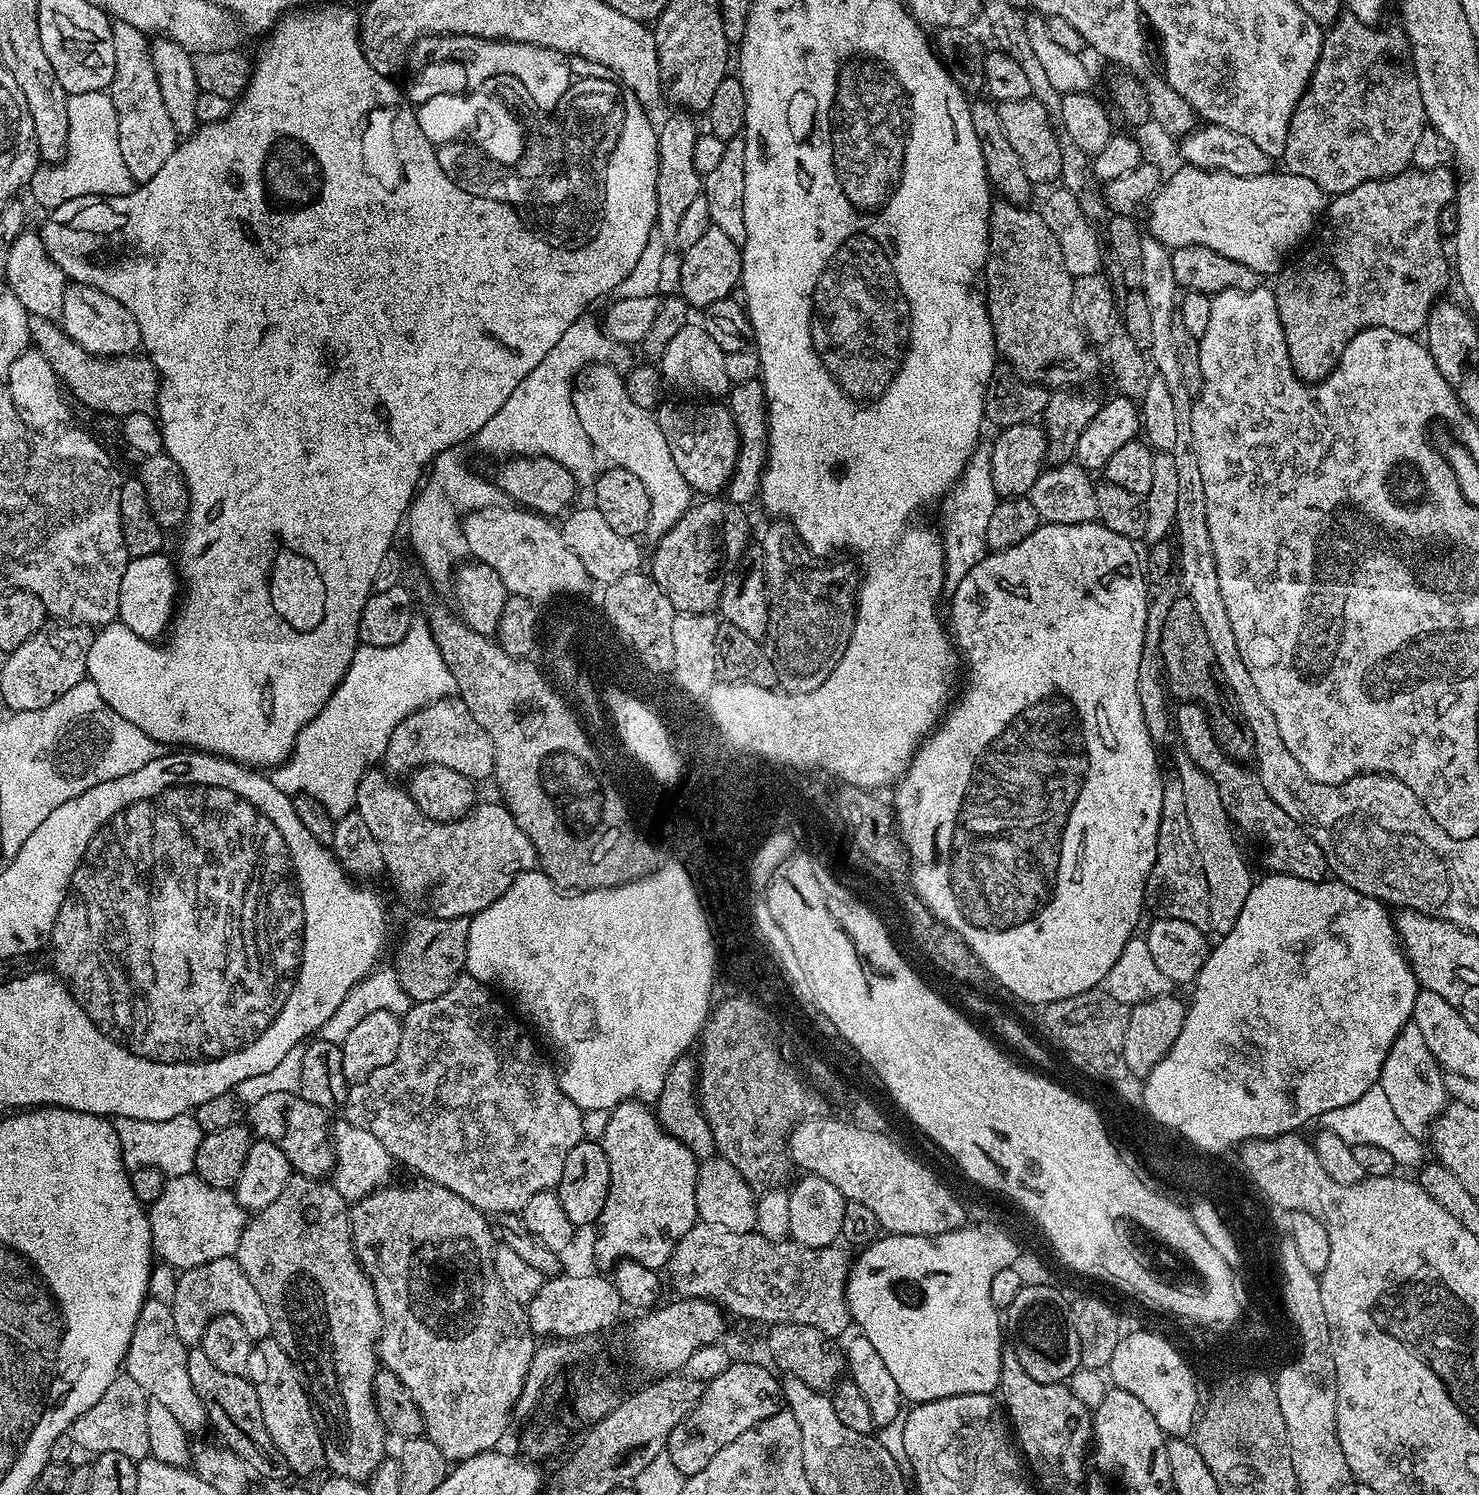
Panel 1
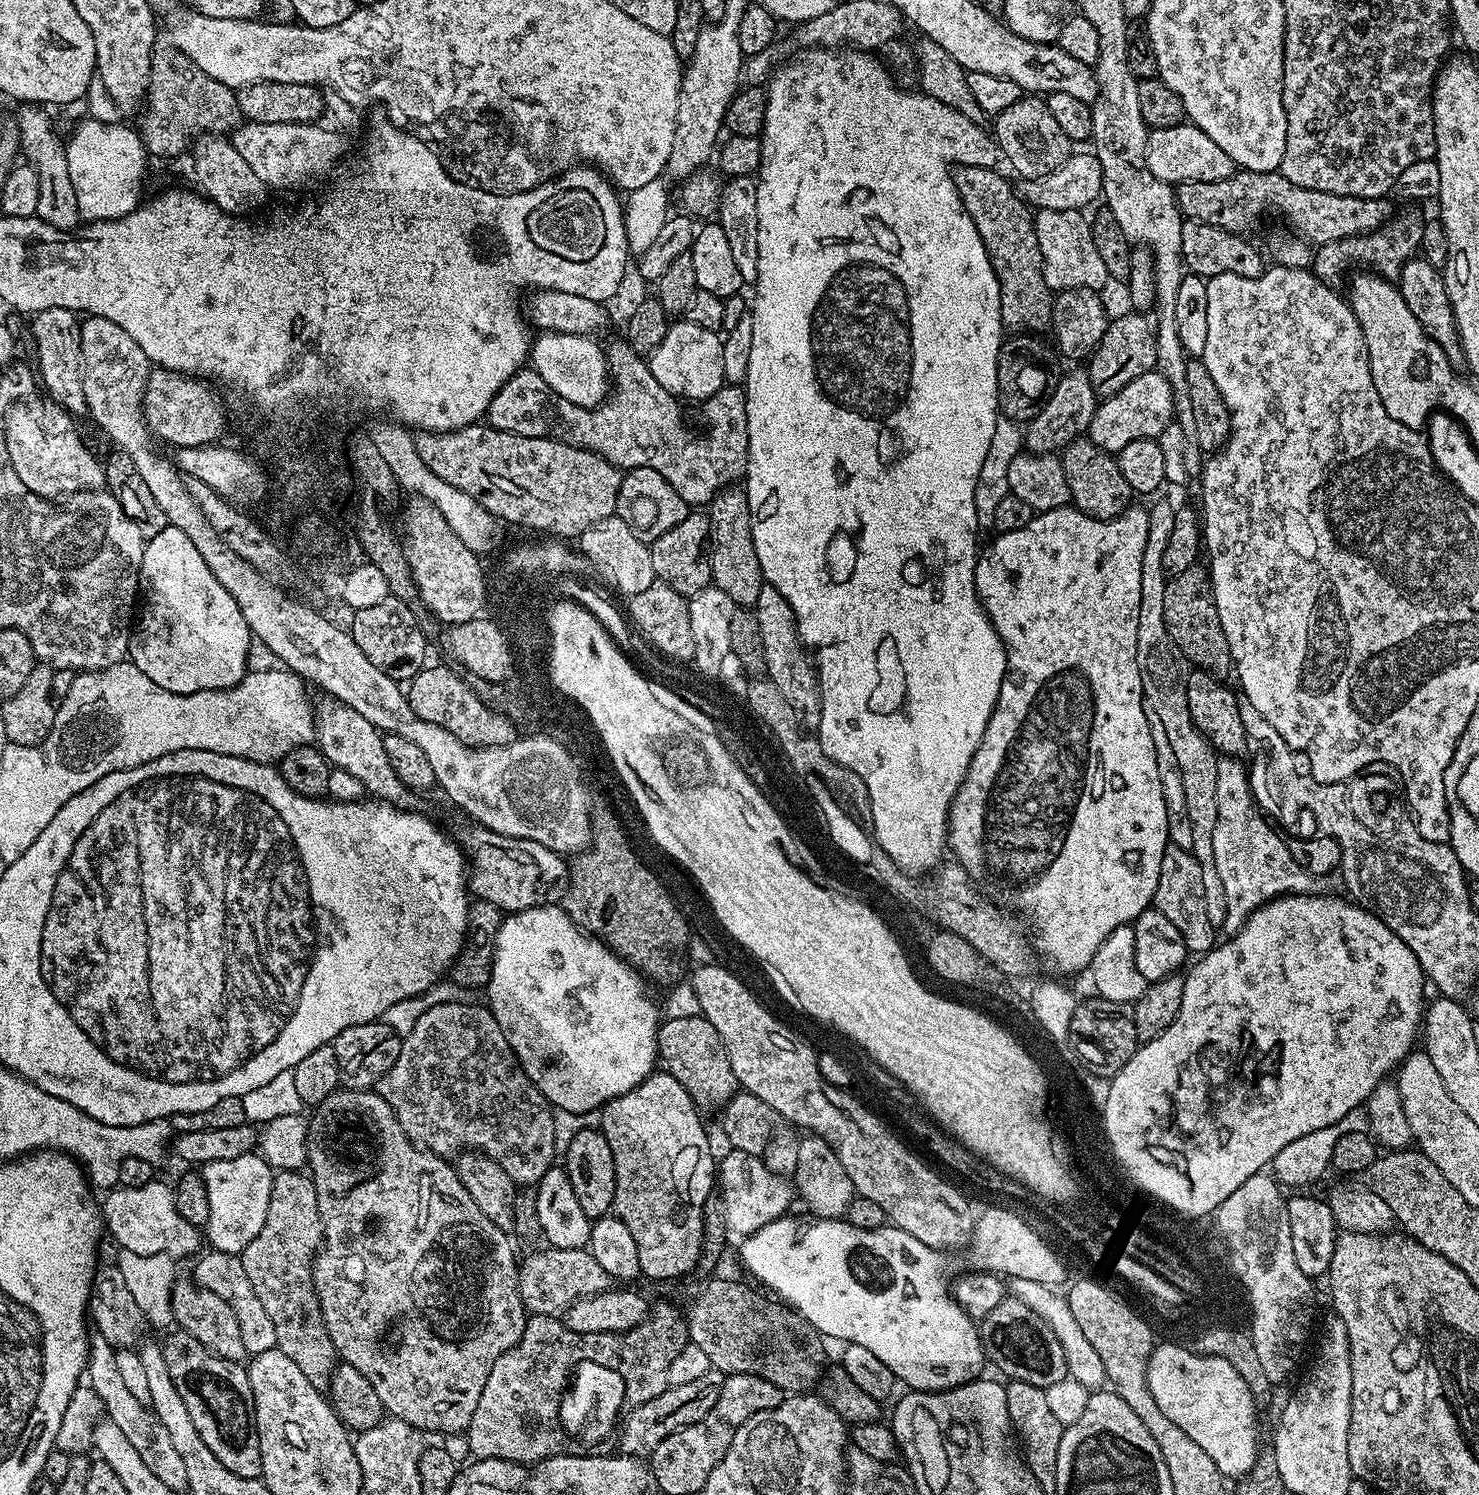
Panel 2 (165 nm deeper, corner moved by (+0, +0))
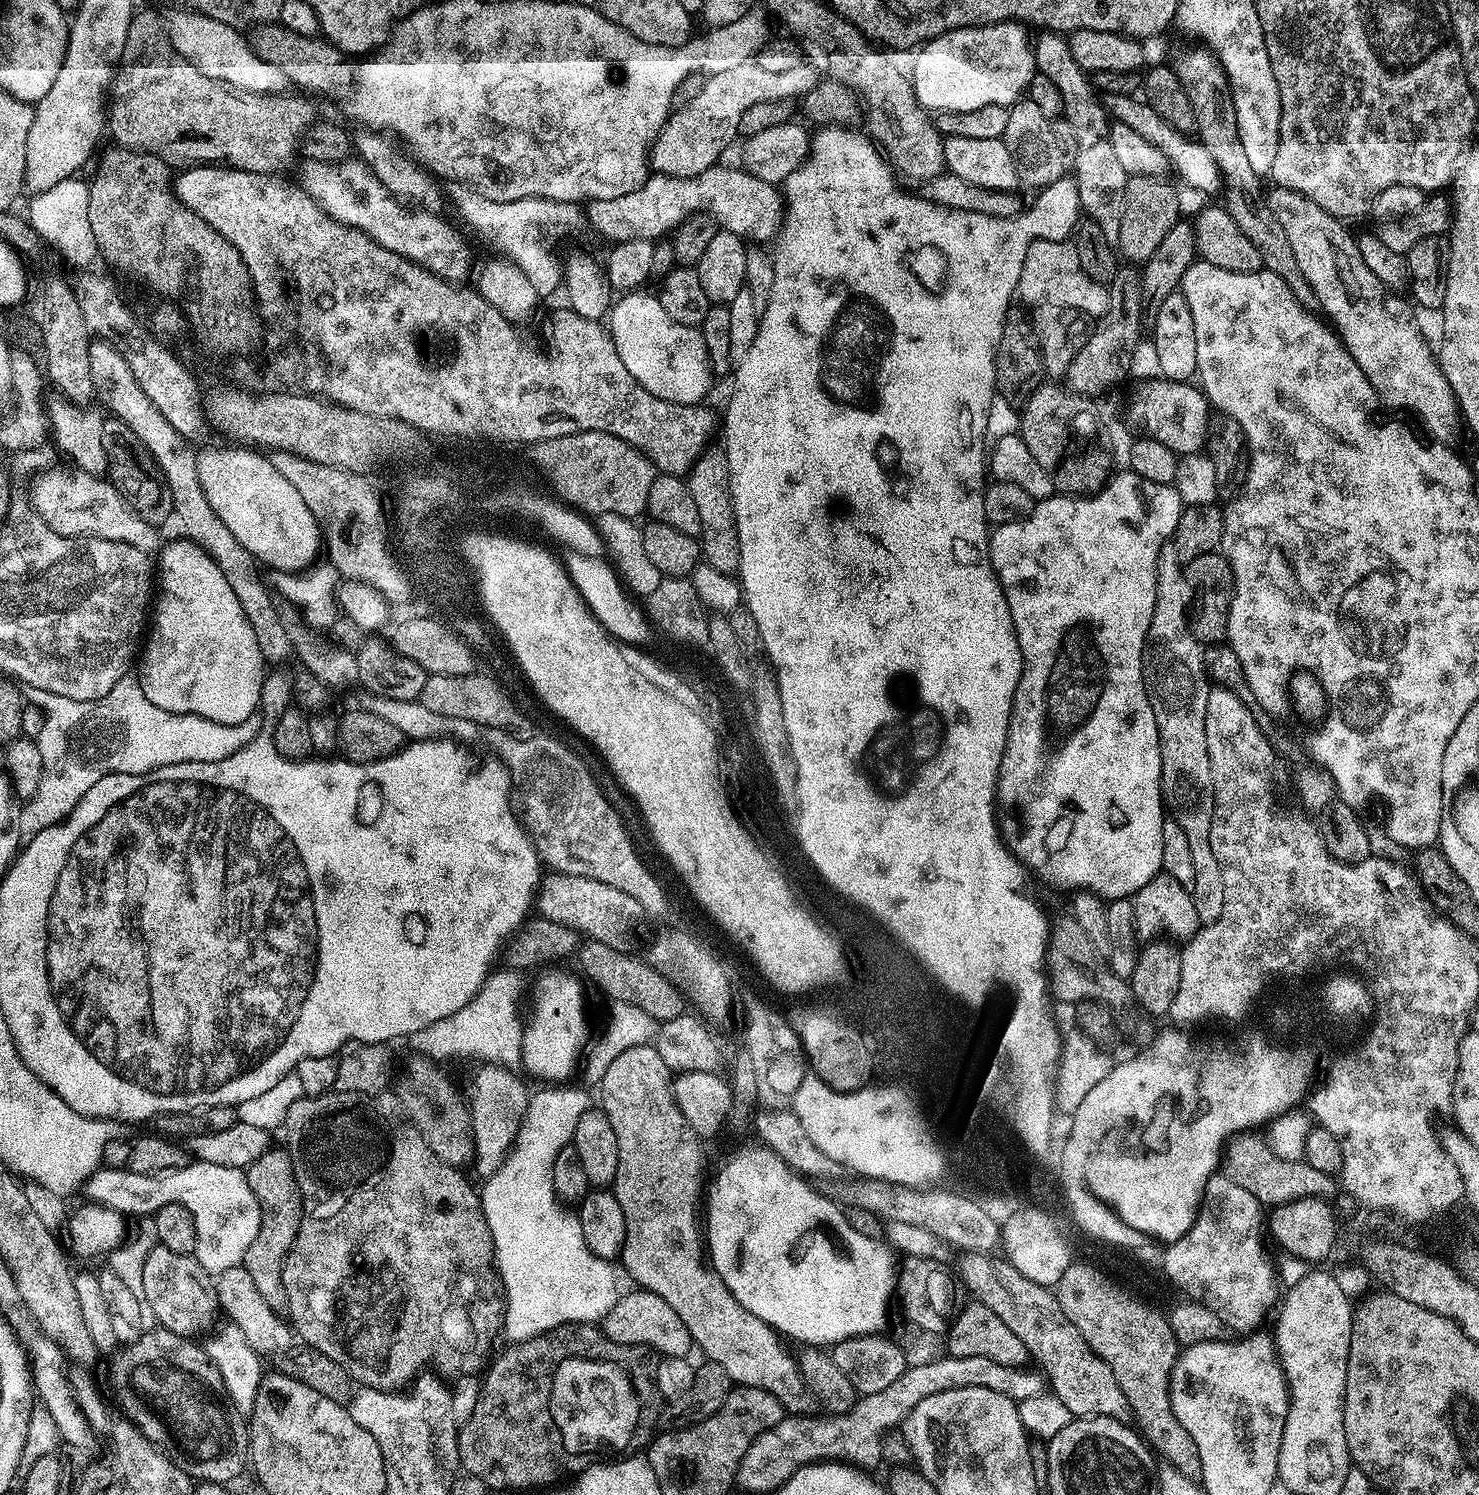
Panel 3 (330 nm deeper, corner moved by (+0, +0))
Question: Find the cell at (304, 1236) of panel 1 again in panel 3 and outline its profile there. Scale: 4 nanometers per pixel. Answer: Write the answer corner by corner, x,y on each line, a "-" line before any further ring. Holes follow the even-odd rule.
269,1147
268,1151
262,1154
262,1158
253,1162
246,1171
250,1190
254,1190
254,1198
258,1198
260,1225
254,1242
250,1242
250,1250
246,1250
242,1266
250,1274
254,1286
258,1286
262,1298
266,1298
272,1308
280,1310
286,1305
282,1266
304,1217
304,1200
300,1196
300,1188
296,1185
292,1163
283,1147

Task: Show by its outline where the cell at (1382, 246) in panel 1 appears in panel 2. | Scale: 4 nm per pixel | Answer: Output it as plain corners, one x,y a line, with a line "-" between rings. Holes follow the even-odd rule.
1404,212
1401,216
1399,213
1393,215
1384,227
1376,232
1369,232
1366,236
1351,236
1338,242
1319,245
1312,257
1311,271
1315,272
1319,280
1336,282
1332,280
1338,279
1351,264
1361,264
1361,269
1371,270
1385,280
1395,281
1403,264
1419,253
1425,223
1425,217
1420,217
1416,212

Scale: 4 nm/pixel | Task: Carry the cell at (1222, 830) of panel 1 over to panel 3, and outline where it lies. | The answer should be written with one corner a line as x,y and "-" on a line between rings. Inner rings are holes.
1175,543
1162,546
1156,563
1156,597
1154,618
1150,618
1148,639
1144,641
1144,689
1154,710
1154,722
1158,722
1160,739
1160,790
1167,809
1186,830
1190,841
1190,855
1194,861
1194,886
1190,890
1194,898
1194,910
1198,910
1201,925
1212,924
1222,918
1222,902
1226,902
1226,886
1222,886
1222,866
1214,858
1210,846
1210,822
1214,818
1214,782
1210,778
1210,754
1206,750
1206,702
1212,688
1208,668
1204,664
1205,645
1194,638
1188,628
1188,609
1192,606
1193,587
1184,576
1184,565
1178,558

